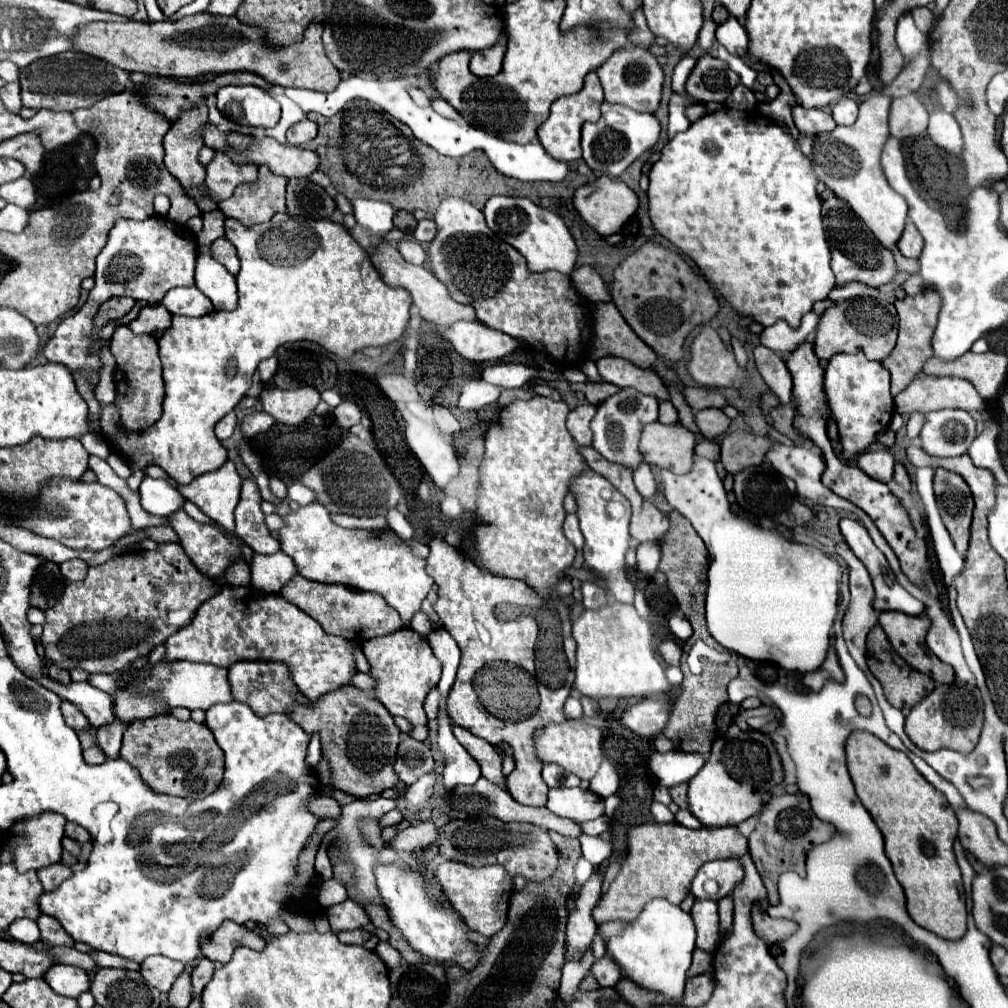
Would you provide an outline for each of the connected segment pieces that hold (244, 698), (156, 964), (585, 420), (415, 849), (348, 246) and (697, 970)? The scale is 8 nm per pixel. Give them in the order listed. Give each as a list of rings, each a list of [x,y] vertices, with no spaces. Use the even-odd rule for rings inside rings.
[[[239,661],[229,667],[229,685],[233,699],[239,703],[247,703],[259,717],[265,717],[269,713],[287,713],[289,707],[295,703],[291,691],[297,691],[297,687],[291,681],[289,671],[287,667],[283,667],[283,663]]]
[[[153,955],[141,963],[141,975],[161,993],[167,993],[171,989],[173,981],[179,977],[179,973],[183,973],[183,969],[183,963],[167,959],[163,955]]]
[[[585,403],[585,405],[575,407],[569,413],[567,427],[569,427],[569,431],[577,443],[591,443],[593,441],[593,431],[589,425],[591,425],[591,419],[595,417],[595,411],[597,411],[595,405]]]
[[[425,821],[401,829],[397,837],[391,841],[391,847],[401,853],[419,853],[431,847],[437,841],[437,837],[439,837],[439,827],[433,821]]]
[[[277,213],[271,221],[253,227],[243,227],[235,219],[225,219],[225,237],[237,247],[241,259],[241,271],[237,275],[237,309],[215,311],[199,319],[172,315],[171,327],[157,339],[165,379],[161,419],[145,431],[131,431],[123,429],[119,409],[113,409],[113,403],[99,405],[101,437],[123,457],[123,461],[129,461],[127,467],[133,473],[127,479],[127,485],[133,491],[138,491],[145,467],[149,465],[161,467],[177,483],[189,483],[197,475],[219,469],[227,459],[227,451],[215,437],[213,427],[221,417],[235,409],[241,397],[245,397],[259,361],[269,359],[277,347],[305,339],[325,347],[341,359],[349,359],[365,347],[383,347],[399,341],[407,329],[411,307],[409,293],[405,289],[391,289],[383,283],[377,269],[371,265],[367,251],[359,247],[343,225],[333,221],[293,219],[287,213]]]
[[[695,949],[693,951],[693,963],[689,967],[689,977],[705,975],[705,973],[711,973],[711,953]]]

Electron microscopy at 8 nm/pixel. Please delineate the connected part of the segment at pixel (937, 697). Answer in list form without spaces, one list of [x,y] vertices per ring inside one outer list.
[[[951,683],[951,685],[937,685],[925,699],[921,699],[911,713],[905,719],[905,733],[909,735],[909,739],[923,751],[937,751],[937,749],[953,749],[959,753],[971,753],[973,747],[979,741],[981,735],[981,727],[983,727],[983,699],[977,687],[967,685],[967,683]]]

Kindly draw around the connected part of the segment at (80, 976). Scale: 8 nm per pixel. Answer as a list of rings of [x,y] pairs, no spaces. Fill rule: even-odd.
[[[55,963],[43,975],[43,979],[47,981],[47,985],[51,985],[53,991],[57,991],[57,995],[65,997],[79,997],[89,989],[89,975],[83,969],[71,965]]]

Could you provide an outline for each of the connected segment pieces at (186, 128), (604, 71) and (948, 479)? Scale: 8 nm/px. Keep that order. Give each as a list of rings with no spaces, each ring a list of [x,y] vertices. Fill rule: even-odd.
[[[193,107],[171,125],[163,139],[165,167],[181,183],[185,191],[203,189],[205,169],[197,161],[197,153],[203,147],[199,139],[201,127],[207,123],[207,107]]]
[[[627,47],[615,51],[599,69],[597,69],[599,81],[605,91],[605,101],[607,103],[617,103],[631,107],[635,111],[651,111],[655,113],[659,103],[661,103],[661,87],[663,87],[663,71],[647,49],[641,47]]]
[[[935,469],[933,489],[941,511],[941,519],[955,543],[955,549],[965,557],[969,549],[969,529],[973,513],[973,499],[969,487],[961,475],[945,469]]]

